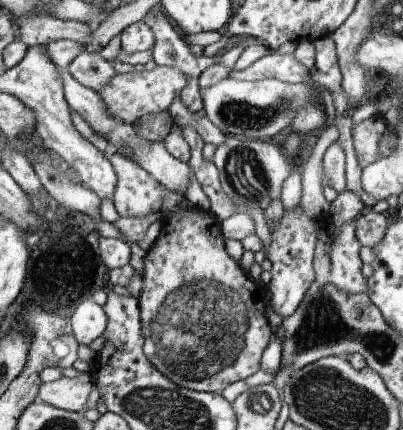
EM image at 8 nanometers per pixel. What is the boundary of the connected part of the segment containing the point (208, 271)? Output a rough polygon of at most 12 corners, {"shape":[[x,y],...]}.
{"shape":[[166,213],[147,250],[144,353],[220,394],[261,369],[266,293],[221,221]]}

